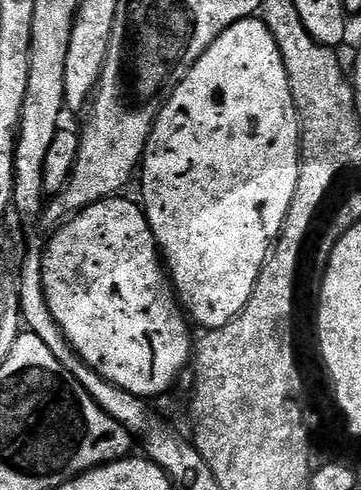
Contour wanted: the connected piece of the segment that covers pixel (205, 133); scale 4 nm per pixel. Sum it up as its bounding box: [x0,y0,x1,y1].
[140,17,302,331]

